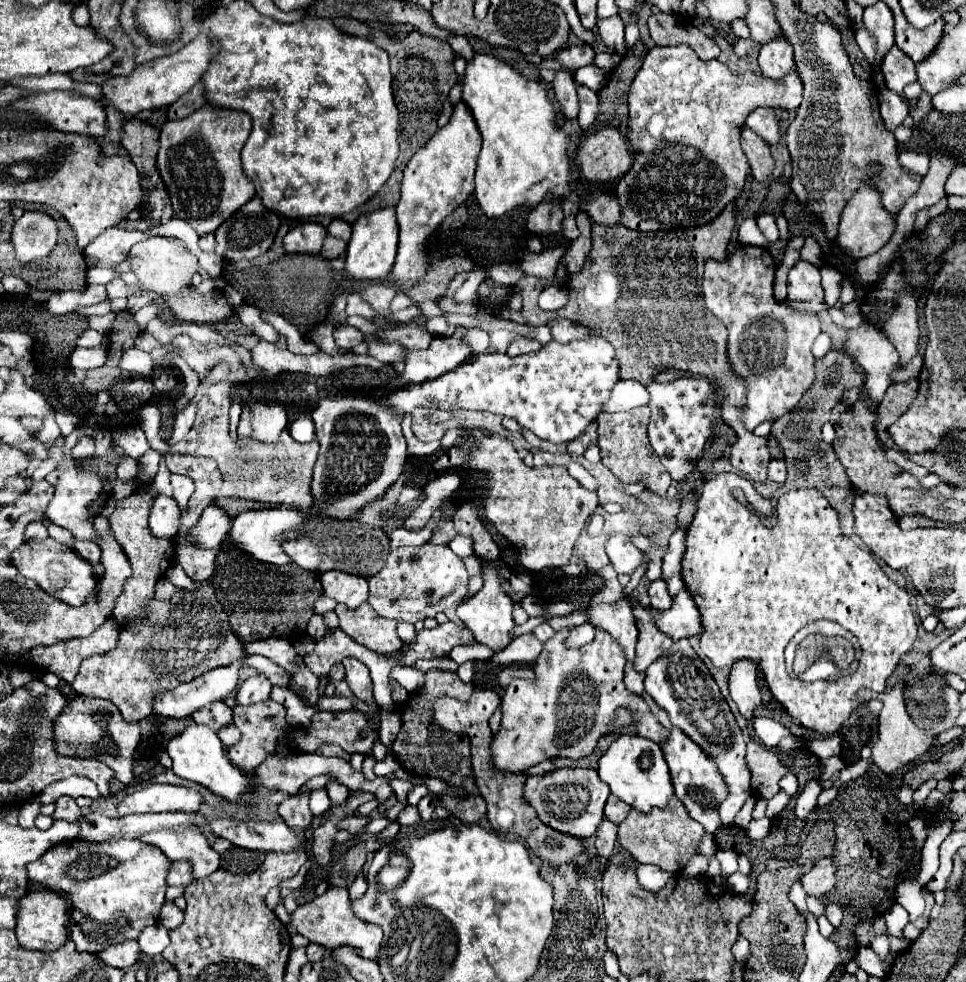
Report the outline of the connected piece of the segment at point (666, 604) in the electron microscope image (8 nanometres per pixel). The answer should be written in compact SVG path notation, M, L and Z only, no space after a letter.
M662 578L650 582L648 596L650 596L650 606L656 610L668 610L672 606L672 598L670 598L666 582Z

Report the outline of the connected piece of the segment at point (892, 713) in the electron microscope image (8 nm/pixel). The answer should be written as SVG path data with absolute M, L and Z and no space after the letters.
M900 680L890 692L882 692L882 694L870 694L868 696L868 690L862 688L858 690L858 698L862 702L868 702L872 698L878 698L882 700L884 708L880 712L880 730L878 730L878 742L876 746L872 748L872 758L876 762L876 766L884 772L884 774L892 774L896 770L900 770L902 766L906 764L912 764L914 760L920 760L928 748L930 748L930 732L926 730L920 730L912 718L908 716L908 710L906 710L906 698L904 698L904 690L906 690L906 680Z

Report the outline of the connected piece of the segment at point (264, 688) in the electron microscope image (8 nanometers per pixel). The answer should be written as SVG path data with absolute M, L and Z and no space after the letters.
M252 676L242 682L236 698L238 704L254 704L270 698L270 692L272 692L272 684L266 676Z

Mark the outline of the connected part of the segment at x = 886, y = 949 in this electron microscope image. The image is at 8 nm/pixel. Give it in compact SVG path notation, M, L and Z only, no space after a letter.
M878 936L878 938L870 944L870 948L872 948L882 960L886 960L886 958L890 956L890 944L888 944L888 938L886 938L886 936Z

